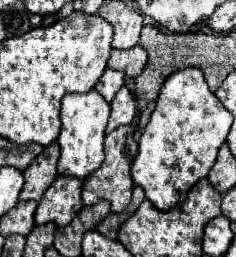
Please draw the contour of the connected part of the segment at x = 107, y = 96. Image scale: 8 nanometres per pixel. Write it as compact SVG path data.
M105 69L105 73L103 73L103 77L99 79L95 91L99 91L101 97L111 103L113 97L115 97L115 93L121 89L123 81L125 81L125 75L123 75L123 73L113 71L113 69Z

